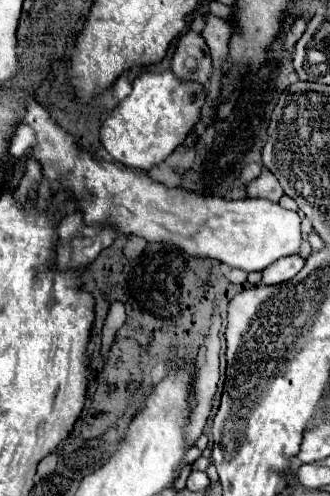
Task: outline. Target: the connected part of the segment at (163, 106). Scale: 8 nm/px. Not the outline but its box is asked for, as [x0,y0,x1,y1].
[101,71,207,171]

